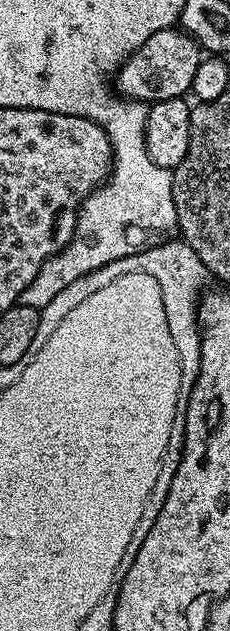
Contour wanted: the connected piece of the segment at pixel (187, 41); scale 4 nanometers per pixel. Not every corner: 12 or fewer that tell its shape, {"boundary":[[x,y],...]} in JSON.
{"boundary":[[182,28],[149,35],[114,74],[135,103],[191,93],[201,46]]}

